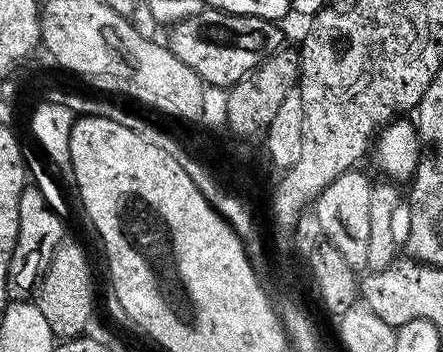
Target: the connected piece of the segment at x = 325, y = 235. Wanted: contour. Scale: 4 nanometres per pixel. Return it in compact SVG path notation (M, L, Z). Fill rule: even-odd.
M349 171L338 175L338 179L330 183L330 187L317 195L314 210L316 209L316 225L320 228L319 236L335 247L338 255L346 259L351 269L364 271L368 269L366 258L370 239L370 195L374 181L360 172Z

